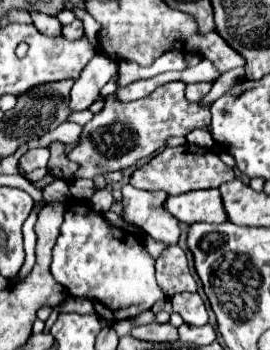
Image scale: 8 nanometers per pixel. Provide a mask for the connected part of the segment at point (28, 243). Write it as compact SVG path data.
M34 204L33 212L30 212L28 218L26 219L26 221L22 226L23 245L26 256L25 256L25 262L18 274L17 284L25 280L26 276L30 273L36 262L35 245L37 238L34 231L34 226L37 221L37 217L38 217L37 215L39 214L42 207L43 207L42 204L41 205Z

